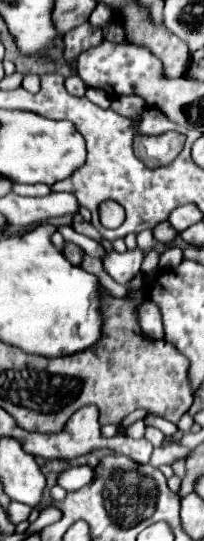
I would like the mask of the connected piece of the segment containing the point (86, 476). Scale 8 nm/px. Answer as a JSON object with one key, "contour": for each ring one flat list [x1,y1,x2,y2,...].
{"contour":[[72,466,58,474,58,486,62,486,64,490,80,490,92,480,92,476,94,472,90,466]]}

